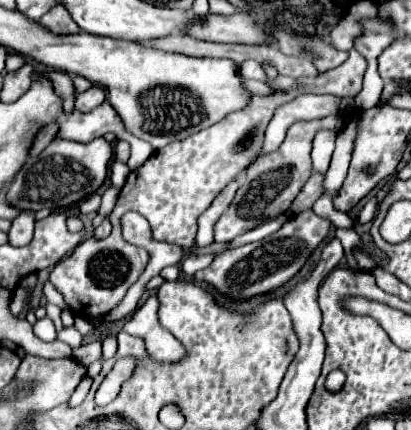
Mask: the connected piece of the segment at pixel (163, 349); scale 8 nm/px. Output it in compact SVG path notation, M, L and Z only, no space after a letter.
M151 295L142 307L139 307L123 325L123 331L129 335L137 335L145 339L147 345L147 355L153 361L161 363L175 363L187 357L183 345L159 325L157 309L159 301L157 296Z

